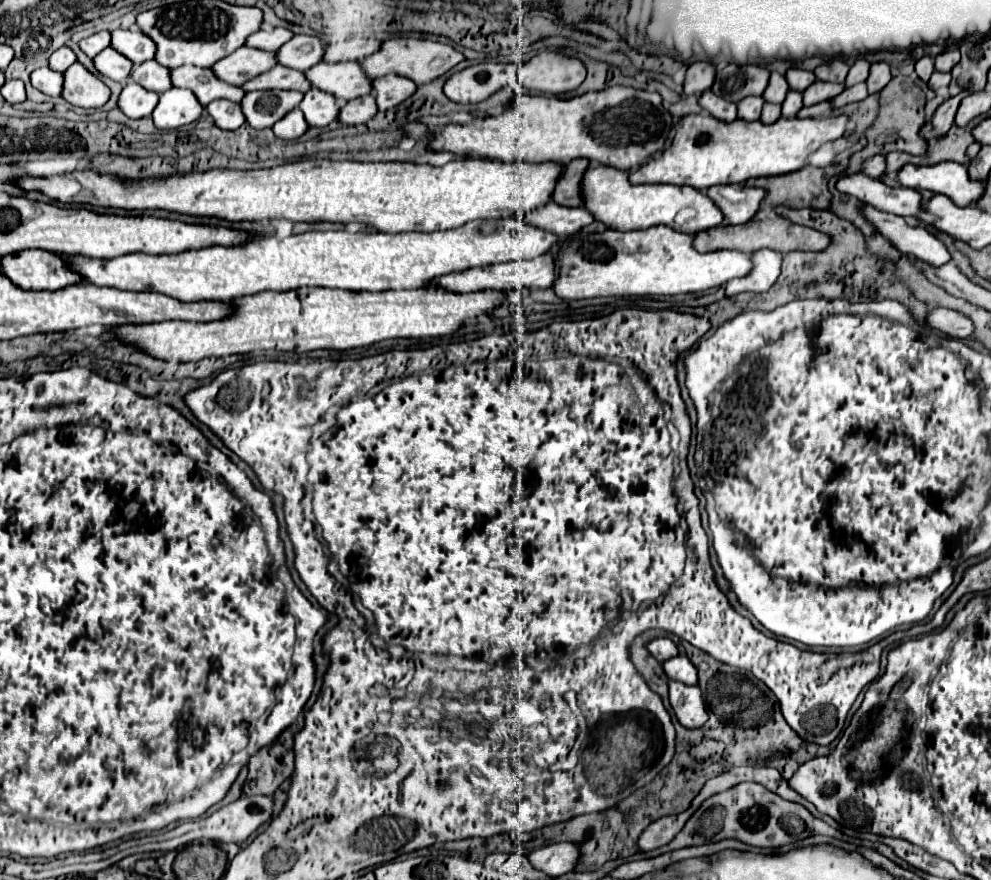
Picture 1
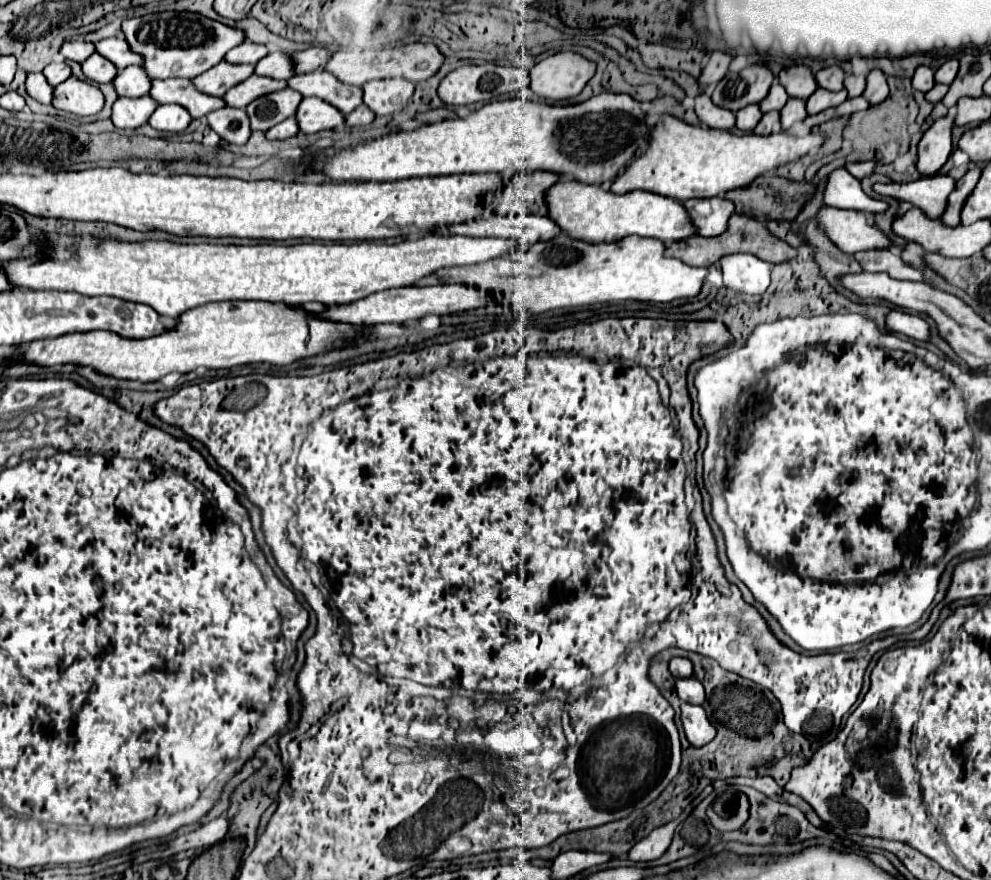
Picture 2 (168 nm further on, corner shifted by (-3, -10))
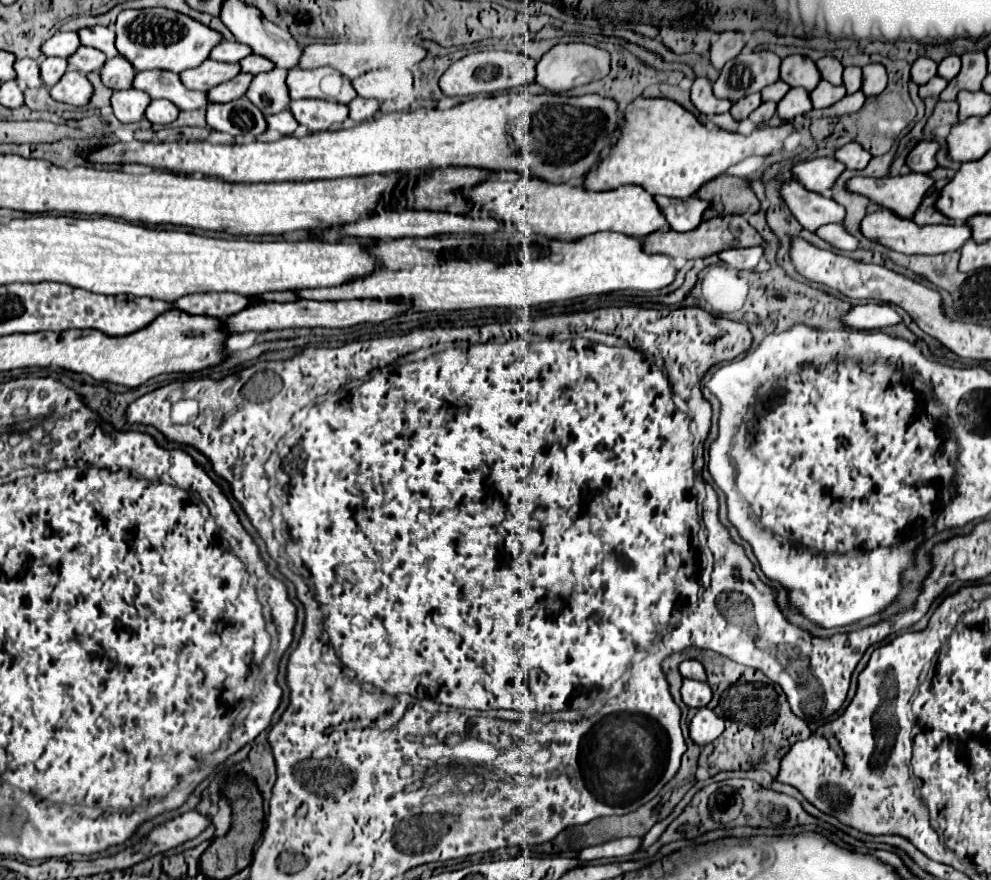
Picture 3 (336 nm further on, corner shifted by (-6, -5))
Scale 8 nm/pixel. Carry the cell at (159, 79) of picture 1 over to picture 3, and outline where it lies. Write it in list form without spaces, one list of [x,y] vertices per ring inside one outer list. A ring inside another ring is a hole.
[[[124,57],[108,59],[100,71],[102,83],[110,89],[132,89],[132,77],[136,71],[132,69],[132,63]]]

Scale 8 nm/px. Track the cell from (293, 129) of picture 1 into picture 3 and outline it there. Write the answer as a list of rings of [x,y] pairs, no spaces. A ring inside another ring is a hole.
[[[280,111],[276,115],[270,115],[266,117],[266,123],[270,131],[278,131],[280,135],[292,135],[298,129],[298,121],[290,111]]]

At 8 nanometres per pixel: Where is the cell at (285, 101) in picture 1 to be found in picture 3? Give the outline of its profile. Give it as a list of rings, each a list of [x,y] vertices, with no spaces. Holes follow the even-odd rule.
[[[272,69],[268,73],[260,73],[250,83],[246,97],[268,117],[288,109],[290,93],[286,87],[286,69]]]

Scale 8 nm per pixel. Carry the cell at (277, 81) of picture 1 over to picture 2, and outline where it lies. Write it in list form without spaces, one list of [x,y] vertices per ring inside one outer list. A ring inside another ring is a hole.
[[[253,74],[251,78],[239,82],[237,86],[233,86],[225,96],[225,104],[231,108],[245,108],[249,102],[253,102],[255,98],[269,94],[273,90],[279,90],[281,86],[287,86],[285,80],[273,80],[273,78],[261,78],[257,74]]]

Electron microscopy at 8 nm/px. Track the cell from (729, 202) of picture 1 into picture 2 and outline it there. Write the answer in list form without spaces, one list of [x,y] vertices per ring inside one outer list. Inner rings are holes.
[[[701,198],[701,200],[685,200],[685,210],[689,212],[691,224],[699,236],[717,236],[725,230],[729,216],[733,214],[733,202],[725,198]]]

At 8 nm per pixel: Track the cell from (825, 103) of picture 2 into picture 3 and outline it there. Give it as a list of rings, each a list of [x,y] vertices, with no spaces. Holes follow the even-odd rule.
[[[820,81],[818,87],[810,93],[810,99],[812,99],[814,109],[824,109],[824,107],[834,105],[836,101],[840,101],[844,95],[846,95],[844,87],[836,87],[828,81]]]

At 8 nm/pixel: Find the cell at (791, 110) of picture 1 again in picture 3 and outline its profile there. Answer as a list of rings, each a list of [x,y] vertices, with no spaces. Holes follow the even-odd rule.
[[[794,87],[784,95],[784,101],[778,103],[778,117],[784,119],[784,121],[790,121],[796,115],[808,113],[810,109],[812,109],[812,103],[810,103],[810,97],[808,97],[806,89]]]

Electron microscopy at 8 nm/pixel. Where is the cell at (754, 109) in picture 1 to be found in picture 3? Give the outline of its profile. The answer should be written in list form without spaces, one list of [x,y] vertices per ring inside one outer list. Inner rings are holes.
[[[752,93],[752,95],[748,95],[748,97],[744,97],[744,99],[740,99],[740,101],[736,101],[734,105],[732,105],[732,117],[736,119],[736,121],[742,121],[742,119],[746,119],[754,109],[758,109],[760,107],[760,93]]]

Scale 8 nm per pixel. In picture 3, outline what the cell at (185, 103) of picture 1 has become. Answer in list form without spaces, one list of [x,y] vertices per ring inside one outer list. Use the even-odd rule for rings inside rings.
[[[158,99],[158,101],[152,101],[150,107],[146,109],[146,119],[150,123],[158,123],[158,125],[168,125],[172,121],[178,119],[178,109],[176,105],[172,105],[170,101],[164,101],[164,99]]]

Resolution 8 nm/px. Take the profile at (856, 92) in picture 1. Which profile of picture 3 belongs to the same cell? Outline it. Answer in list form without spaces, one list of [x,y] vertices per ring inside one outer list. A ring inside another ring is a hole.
[[[862,91],[846,95],[844,99],[840,99],[836,105],[830,105],[828,109],[822,109],[824,117],[836,117],[836,115],[848,115],[848,113],[856,113],[862,109],[866,97]]]

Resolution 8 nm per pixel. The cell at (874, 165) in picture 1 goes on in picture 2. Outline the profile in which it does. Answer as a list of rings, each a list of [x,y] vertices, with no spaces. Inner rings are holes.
[[[867,160],[867,162],[853,162],[853,164],[845,164],[845,168],[855,176],[855,178],[865,178],[869,174],[873,174],[875,162]]]

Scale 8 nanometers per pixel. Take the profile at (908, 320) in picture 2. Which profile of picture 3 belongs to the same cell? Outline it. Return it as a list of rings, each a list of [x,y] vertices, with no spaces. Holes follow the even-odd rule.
[[[866,303],[857,304],[852,307],[852,311],[844,317],[844,321],[854,327],[854,329],[882,329],[890,325],[902,323],[902,317],[894,311],[890,304]]]

